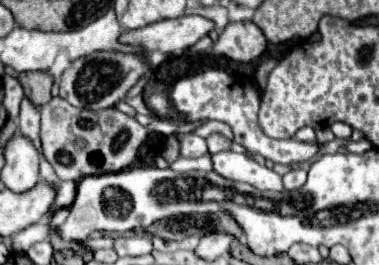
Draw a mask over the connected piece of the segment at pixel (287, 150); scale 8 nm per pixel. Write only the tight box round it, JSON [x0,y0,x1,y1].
[170,68,322,164]

